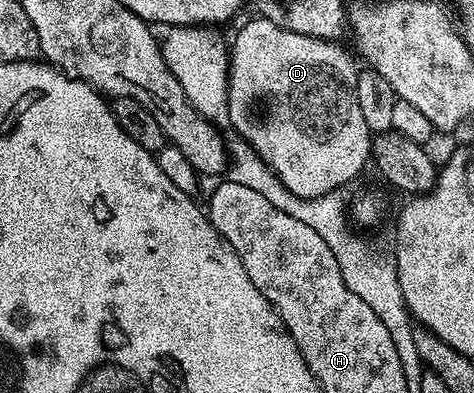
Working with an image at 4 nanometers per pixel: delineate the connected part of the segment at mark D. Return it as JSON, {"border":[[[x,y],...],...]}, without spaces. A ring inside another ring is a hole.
{"border":[[[254,18],[232,39],[229,44],[230,68],[228,70],[228,118],[230,127],[239,131],[238,139],[246,142],[257,155],[268,164],[281,178],[281,182],[294,196],[303,200],[312,200],[330,192],[342,189],[342,184],[347,184],[363,167],[368,167],[371,160],[371,142],[373,134],[369,126],[365,126],[365,118],[361,114],[361,102],[357,102],[357,78],[359,72],[351,61],[351,56],[342,48],[342,43],[333,40],[322,40],[309,34],[297,34],[293,30],[285,30],[274,25],[272,21]]]}

